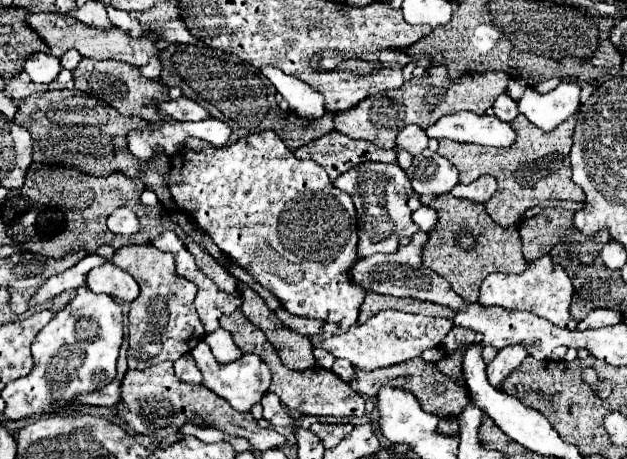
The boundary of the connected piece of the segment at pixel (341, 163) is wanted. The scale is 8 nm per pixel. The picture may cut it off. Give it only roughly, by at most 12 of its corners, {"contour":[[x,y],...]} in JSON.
{"contour":[[328,133],[294,151],[322,165],[334,181],[362,161],[396,163],[378,149],[342,133]]}

